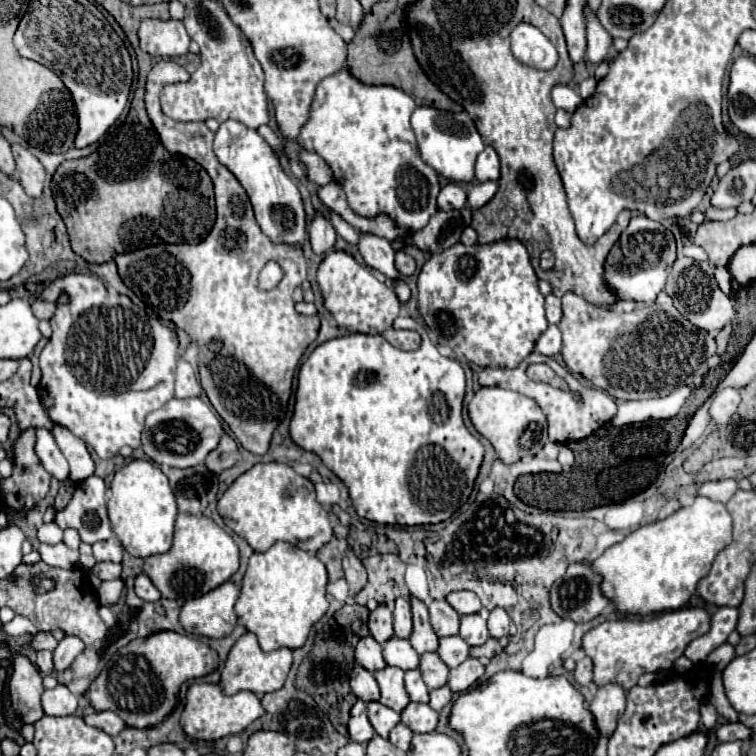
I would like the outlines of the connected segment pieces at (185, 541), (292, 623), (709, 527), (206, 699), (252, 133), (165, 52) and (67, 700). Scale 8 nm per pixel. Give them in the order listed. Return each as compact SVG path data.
M180 513L176 519L172 549L162 555L146 557L144 573L152 579L162 597L184 603L226 583L238 571L238 565L238 547L222 527L204 515Z
M278 541L268 551L250 557L242 581L242 593L234 609L246 629L258 637L264 651L280 647L298 649L306 643L314 623L328 611L326 585L328 571L316 555L302 551L292 543Z
M698 495L692 505L680 507L664 521L640 527L638 531L630 533L624 541L612 545L608 551L604 551L604 555L600 555L592 563L592 567L604 577L604 593L608 593L608 597L616 603L618 611L638 613L638 615L672 611L672 609L682 609L688 603L688 599L696 591L698 581L708 575L712 559L718 555L718 551L728 547L730 541L732 541L732 519L726 511L726 505Z
M194 683L188 689L186 695L186 707L182 711L180 723L186 731L186 735L202 741L216 741L226 735L236 735L242 729L246 729L252 721L260 719L264 715L264 707L260 703L260 697L250 691L242 691L236 695L226 695L220 685L214 683Z
M228 119L220 123L216 131L214 155L248 193L260 229L276 243L290 243L302 247L306 239L306 213L300 191L294 181L286 175L276 153L264 141L264 137L256 129L250 129L240 121Z
M144 19L138 27L140 43L146 45L144 49L158 57L176 57L188 53L190 35L184 29L181 20Z
M58 685L42 693L42 709L46 715L72 715L76 707L78 699L68 691L66 685Z

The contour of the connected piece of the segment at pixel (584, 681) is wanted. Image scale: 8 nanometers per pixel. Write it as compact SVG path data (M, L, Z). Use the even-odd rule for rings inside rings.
M584 657L576 663L576 669L574 669L574 677L580 685L592 685L594 681L594 671L592 671L592 659L590 657Z

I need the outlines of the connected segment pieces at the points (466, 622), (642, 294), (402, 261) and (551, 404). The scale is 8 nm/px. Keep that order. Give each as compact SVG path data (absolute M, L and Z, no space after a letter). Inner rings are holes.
M478 613L462 617L460 619L460 637L468 645L482 645L490 637L488 629L486 629L486 621Z
M634 215L630 225L620 235L616 245L610 249L604 263L604 281L610 291L624 301L642 301L652 303L656 295L664 289L668 277L668 265L674 263L676 241L668 227L658 221L648 219L646 215Z
M398 251L396 253L396 269L402 275L412 275L416 271L416 261L412 255L408 255L406 251Z
M540 353L528 355L516 369L492 369L492 367L486 367L478 375L478 381L484 387L498 387L498 383L500 383L500 387L504 387L504 389L512 389L512 391L524 393L526 397L532 397L544 409L544 413L548 417L548 437L550 437L550 441L558 441L558 443L580 441L584 437L590 437L596 429L600 429L602 425L610 423L612 417L616 415L616 403L614 403L614 399L606 391L594 389L590 385L584 385L566 367L562 367L558 361L554 361L552 357L544 357ZM530 363L546 363L546 365L550 365L560 377L566 379L566 383L570 385L570 391L566 393L566 391L554 389L548 383L536 383L536 381L528 379L526 377L526 367ZM574 395L582 395L582 399L578 401L578 399L574 399Z

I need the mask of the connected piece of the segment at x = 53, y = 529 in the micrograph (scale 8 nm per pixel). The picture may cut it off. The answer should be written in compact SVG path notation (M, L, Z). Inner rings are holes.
M54 521L52 523L44 523L44 527L38 529L38 539L42 543L50 543L50 545L60 543L62 541L62 529Z

